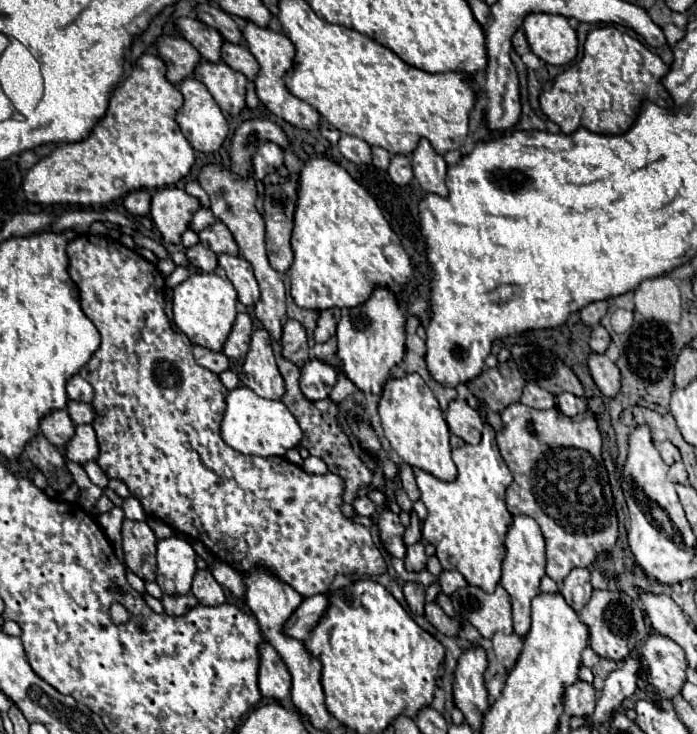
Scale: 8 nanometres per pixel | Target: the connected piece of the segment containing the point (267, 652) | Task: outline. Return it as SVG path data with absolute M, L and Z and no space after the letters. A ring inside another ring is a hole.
M260 643L260 673L258 673L258 687L264 697L272 697L276 701L290 695L290 673L276 653L276 649L268 643Z

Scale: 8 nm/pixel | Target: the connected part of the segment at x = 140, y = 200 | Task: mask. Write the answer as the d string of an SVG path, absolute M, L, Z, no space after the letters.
M144 189L128 193L124 197L124 209L130 215L148 215L148 211L150 211L150 193L146 193Z

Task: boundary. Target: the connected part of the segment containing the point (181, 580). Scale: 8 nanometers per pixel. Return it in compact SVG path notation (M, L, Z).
M176 535L158 541L158 569L156 569L156 581L160 587L164 587L166 581L174 583L176 593L190 593L192 577L196 573L196 551L192 545Z

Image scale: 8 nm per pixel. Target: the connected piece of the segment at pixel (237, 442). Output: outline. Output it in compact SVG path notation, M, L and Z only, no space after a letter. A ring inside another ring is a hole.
M240 385L240 387L232 389L226 397L222 437L238 453L272 457L272 455L286 455L288 449L298 447L304 433L302 433L296 419L292 417L292 413L288 411L288 407L282 401L262 399L252 389Z

